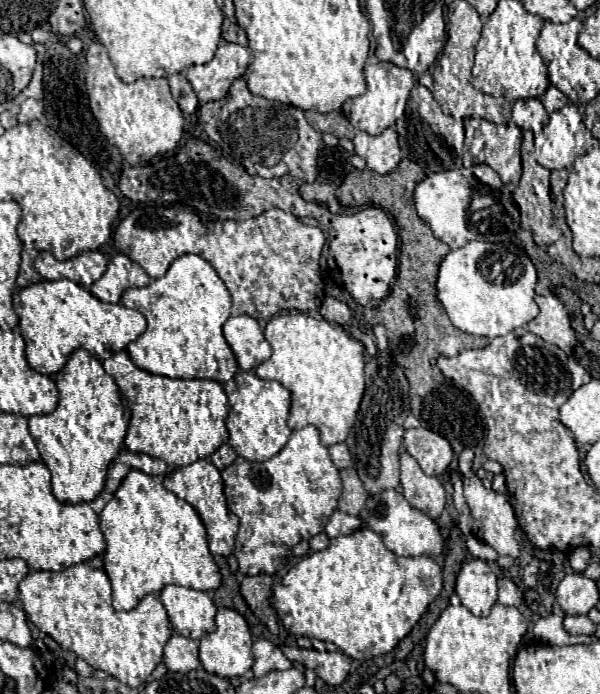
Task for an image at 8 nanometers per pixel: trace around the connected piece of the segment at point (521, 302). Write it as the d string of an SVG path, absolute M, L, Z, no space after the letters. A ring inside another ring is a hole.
M468 242L446 254L438 272L438 300L442 302L450 322L474 336L506 336L518 326L526 326L536 318L534 302L536 268L522 248L516 244Z

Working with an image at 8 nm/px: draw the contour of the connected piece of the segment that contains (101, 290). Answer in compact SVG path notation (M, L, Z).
M116 254L110 260L102 278L92 284L90 292L102 302L120 302L124 290L132 286L140 288L148 284L150 284L150 276L136 262L132 262L124 254Z

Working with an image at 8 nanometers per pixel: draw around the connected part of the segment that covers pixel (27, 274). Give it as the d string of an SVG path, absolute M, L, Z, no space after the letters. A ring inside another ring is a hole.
M24 250L22 252L22 262L20 262L20 272L18 272L18 278L16 278L16 284L20 288L28 286L28 284L34 284L34 282L40 282L40 274L34 270L34 264L32 264L32 258L30 254Z

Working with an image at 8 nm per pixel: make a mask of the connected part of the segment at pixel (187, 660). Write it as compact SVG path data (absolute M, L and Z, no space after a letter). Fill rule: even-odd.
M172 634L164 646L164 664L172 672L190 672L198 668L198 642L180 634Z

